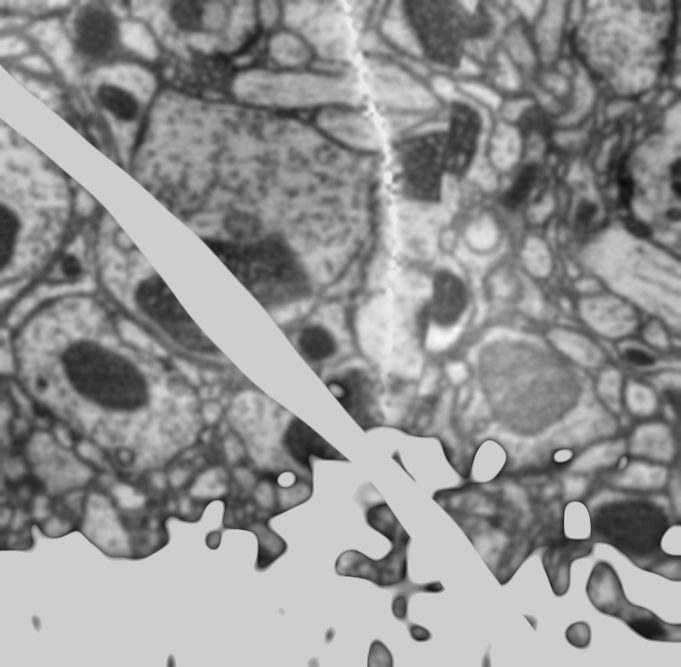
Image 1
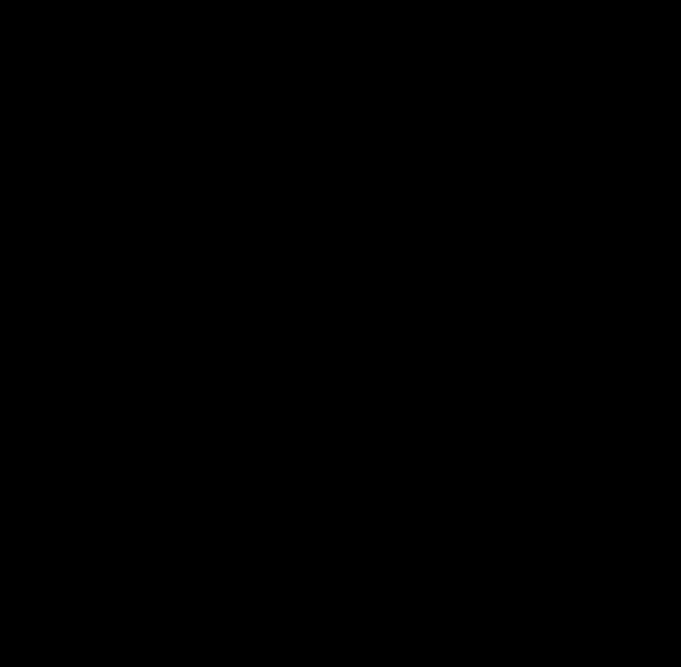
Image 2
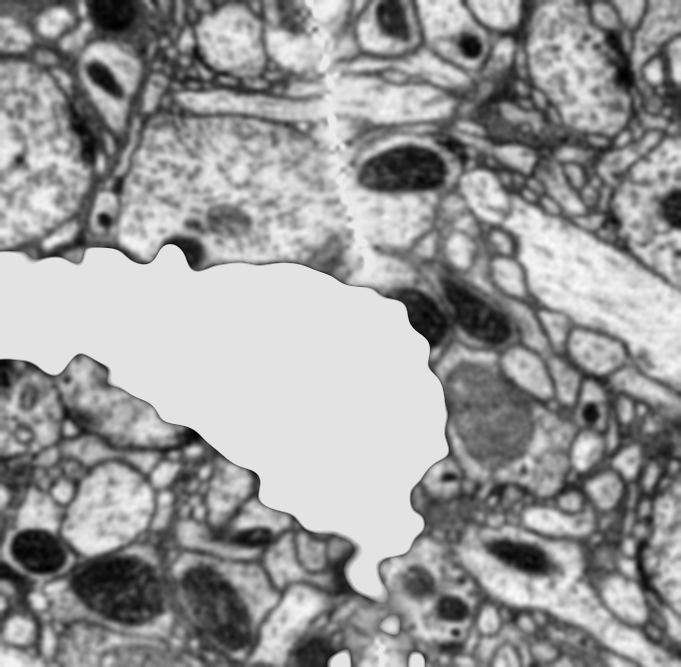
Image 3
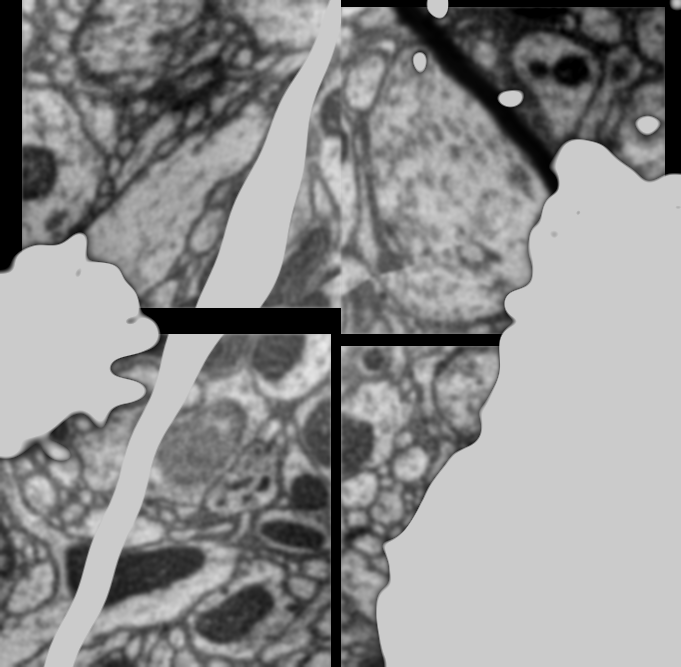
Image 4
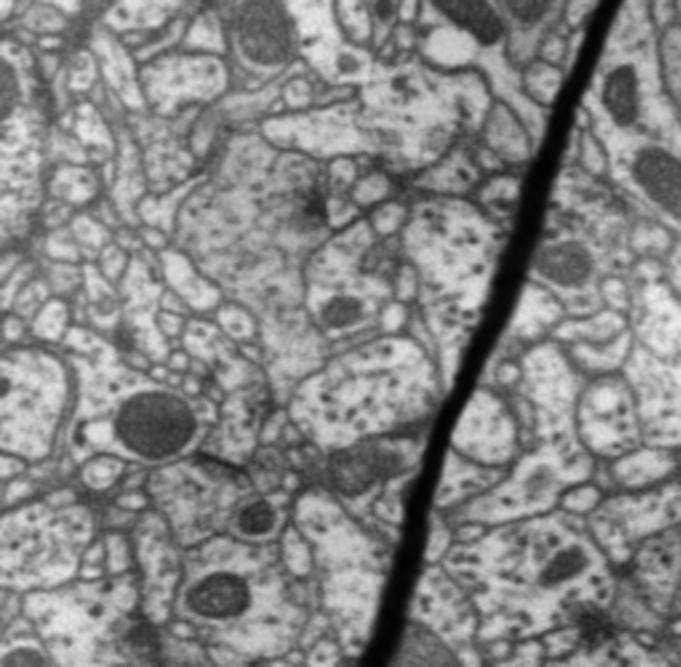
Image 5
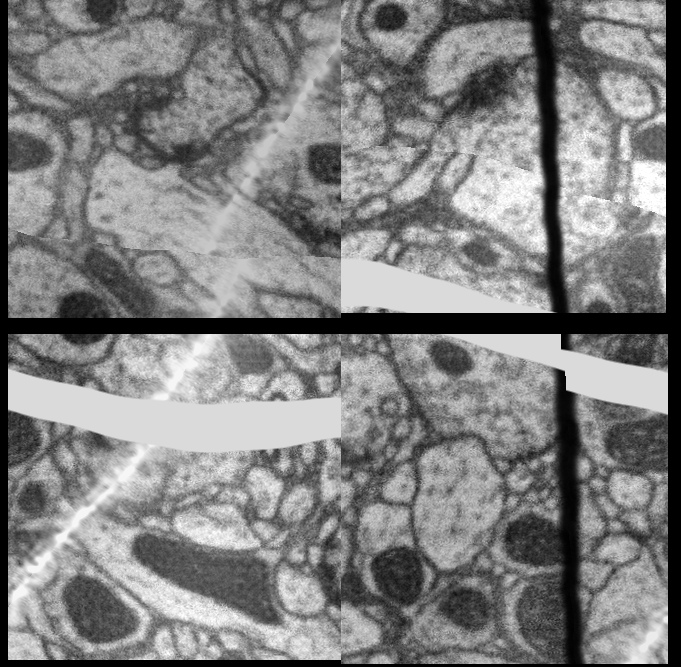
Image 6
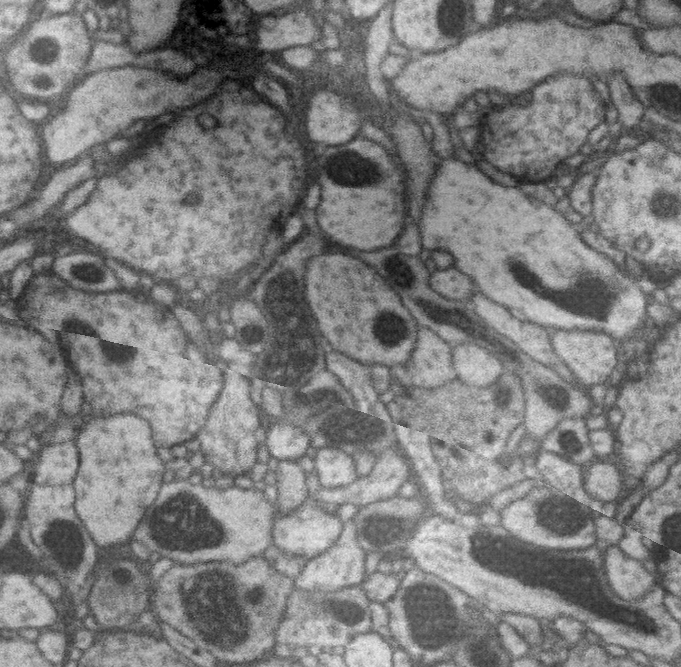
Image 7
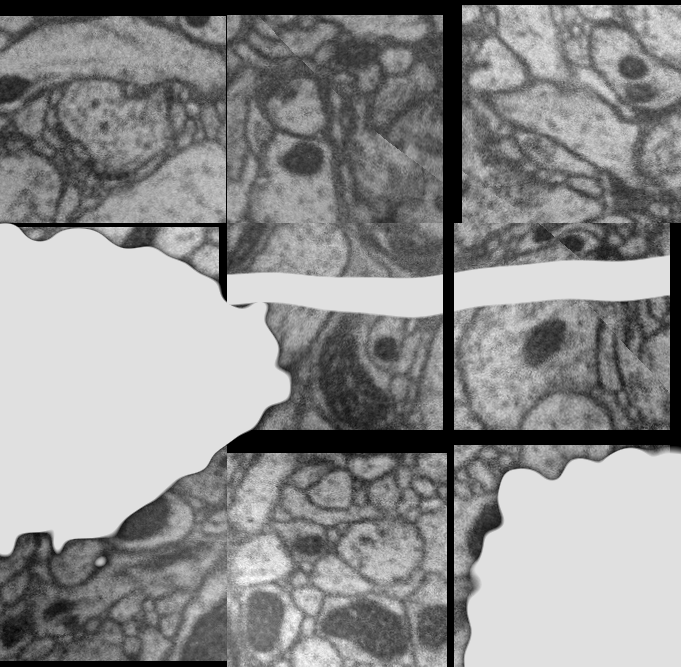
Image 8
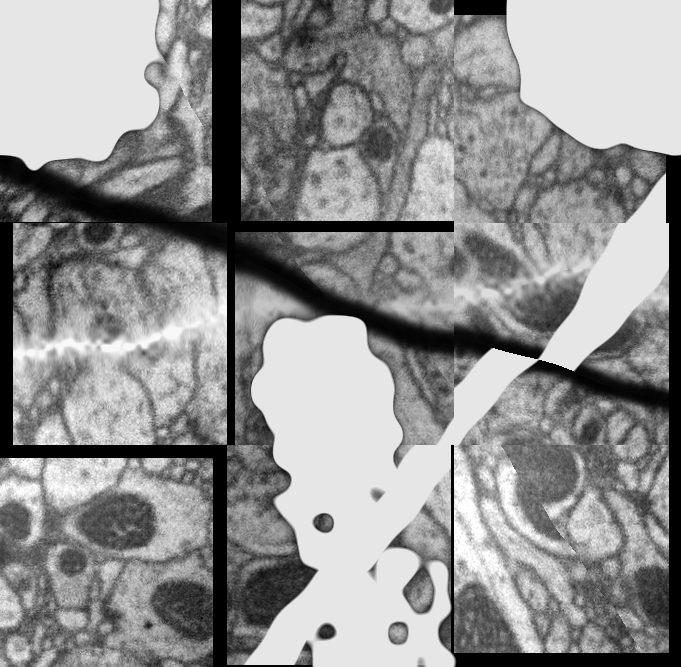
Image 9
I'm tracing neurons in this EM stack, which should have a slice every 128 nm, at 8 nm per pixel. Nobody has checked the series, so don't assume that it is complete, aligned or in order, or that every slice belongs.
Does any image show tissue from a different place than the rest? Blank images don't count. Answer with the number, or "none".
5

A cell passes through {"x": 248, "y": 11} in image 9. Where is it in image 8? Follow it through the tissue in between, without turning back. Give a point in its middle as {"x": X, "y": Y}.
{"x": 403, "y": 26}

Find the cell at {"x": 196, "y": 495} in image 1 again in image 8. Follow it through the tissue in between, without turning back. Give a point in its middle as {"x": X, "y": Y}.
{"x": 364, "y": 468}

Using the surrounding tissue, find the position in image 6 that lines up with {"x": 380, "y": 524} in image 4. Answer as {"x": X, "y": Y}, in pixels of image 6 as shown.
{"x": 610, "y": 527}

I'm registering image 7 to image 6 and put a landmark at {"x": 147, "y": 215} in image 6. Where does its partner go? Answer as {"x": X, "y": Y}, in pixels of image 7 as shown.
{"x": 497, "y": 234}

